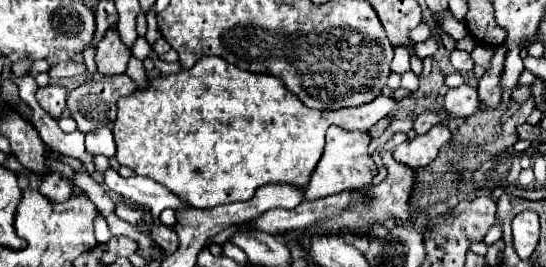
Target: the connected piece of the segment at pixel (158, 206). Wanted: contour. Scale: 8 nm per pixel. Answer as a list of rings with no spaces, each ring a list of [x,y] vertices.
[[[109,169],[105,173],[105,185],[111,191],[115,191],[117,195],[121,195],[125,199],[131,199],[133,203],[147,205],[155,219],[167,207],[169,209],[183,209],[183,207],[187,207],[187,203],[181,197],[175,197],[175,193],[171,193],[169,189],[163,189],[163,185],[159,185],[157,181],[151,181],[147,177],[133,175],[129,179],[123,179],[117,171]]]

